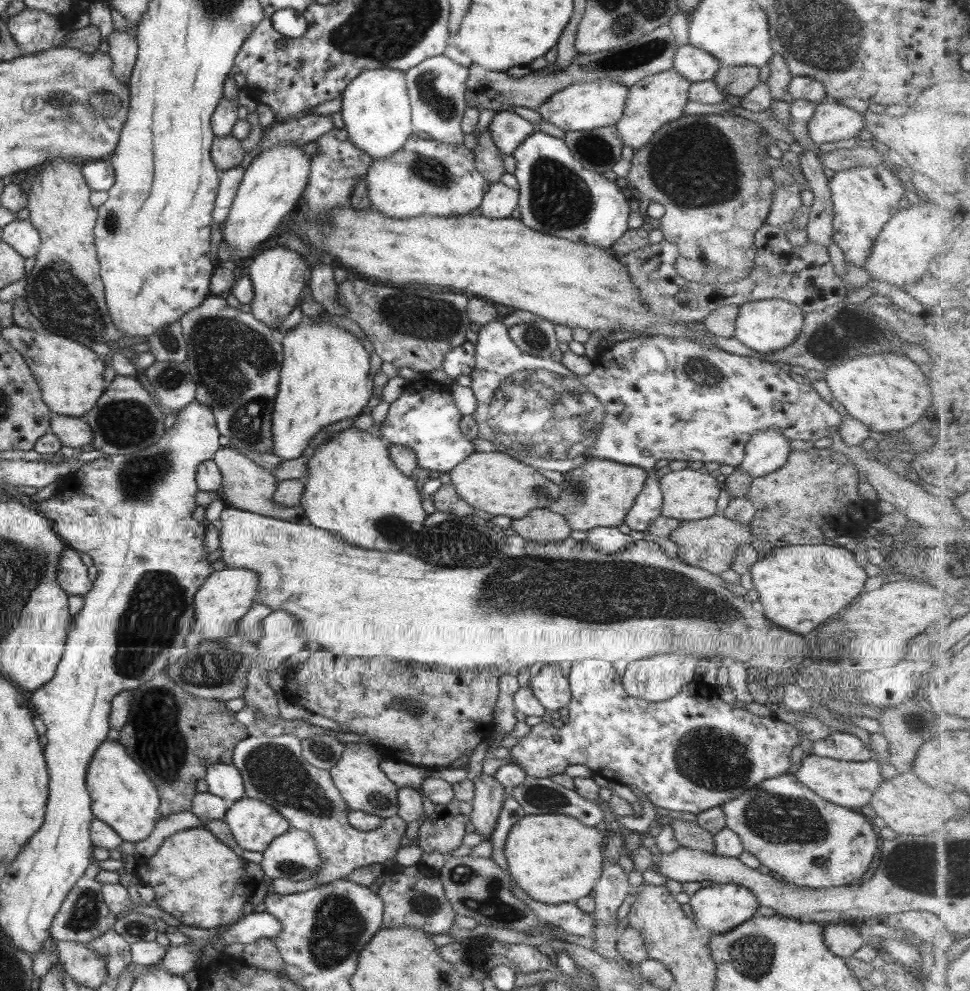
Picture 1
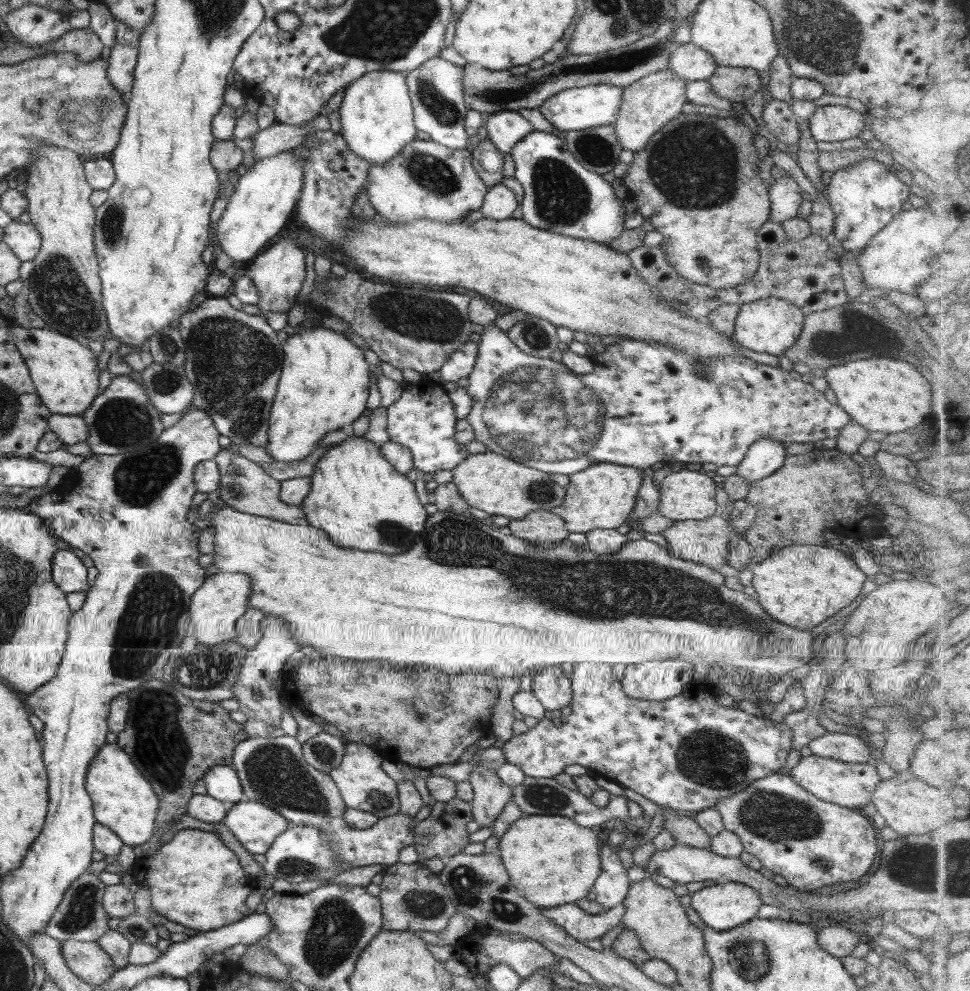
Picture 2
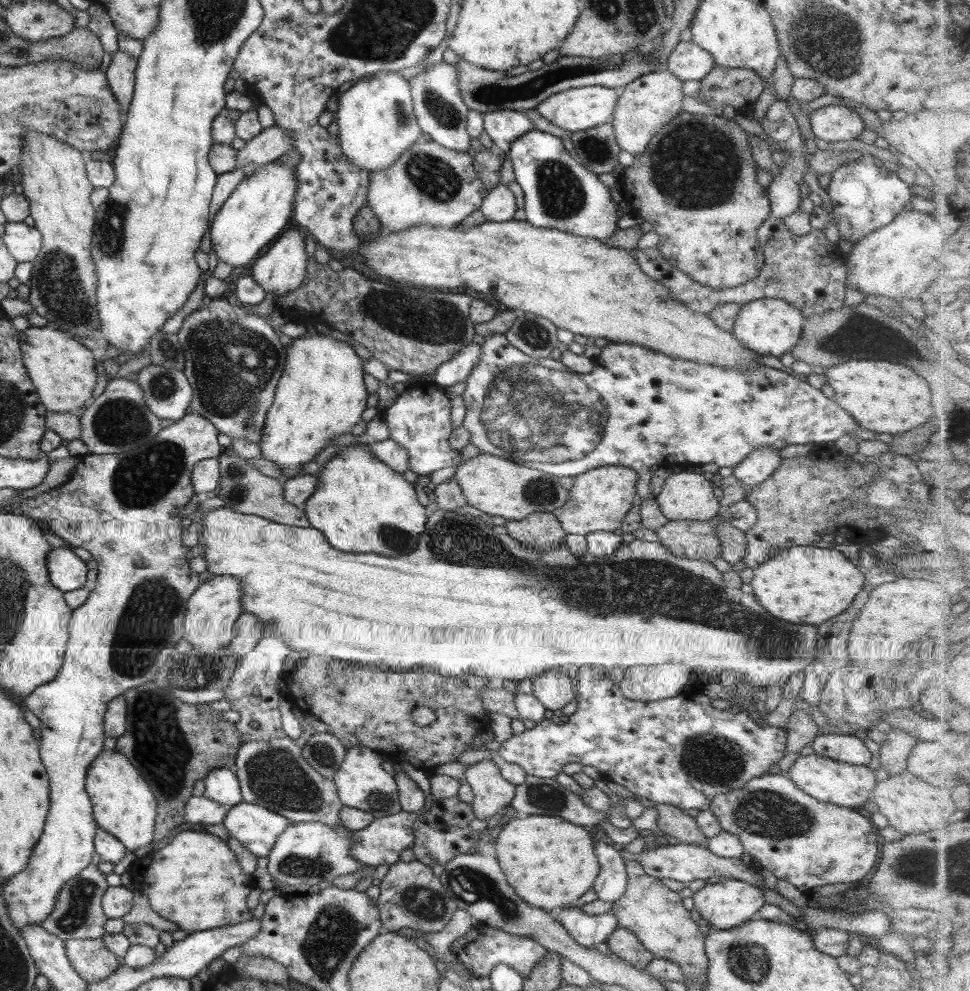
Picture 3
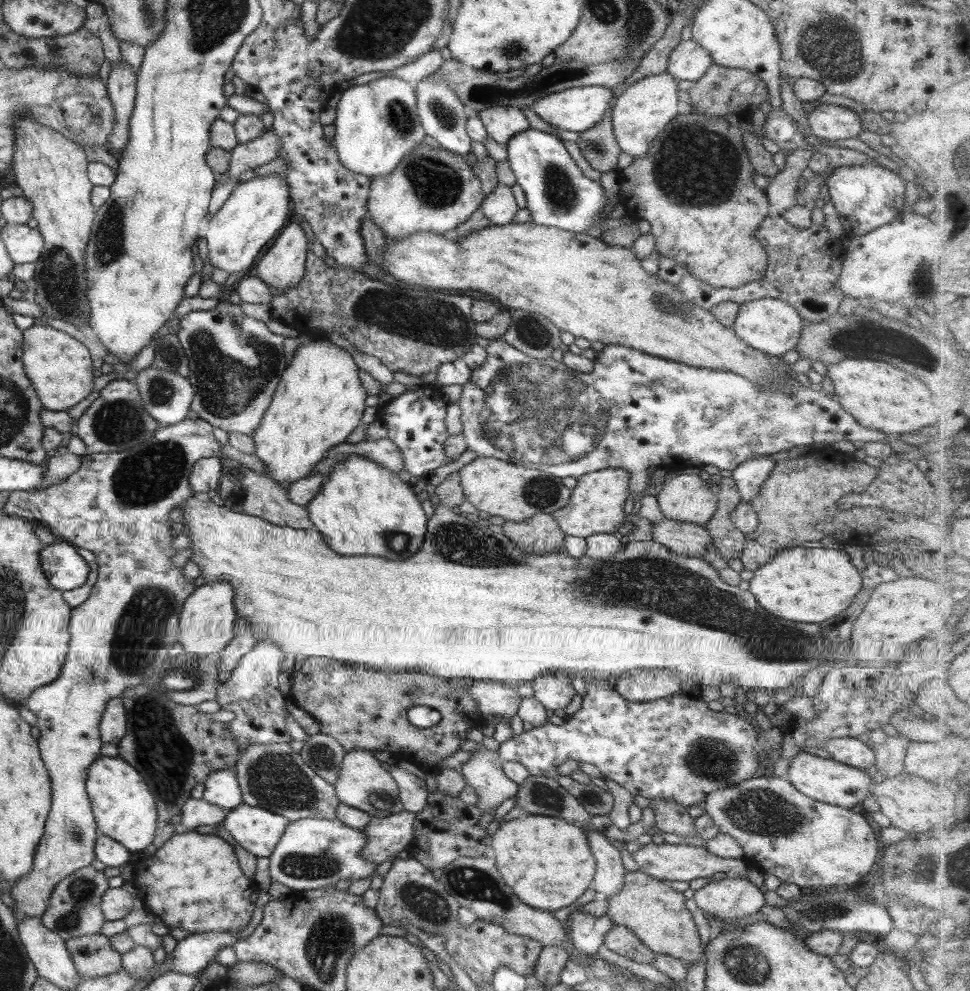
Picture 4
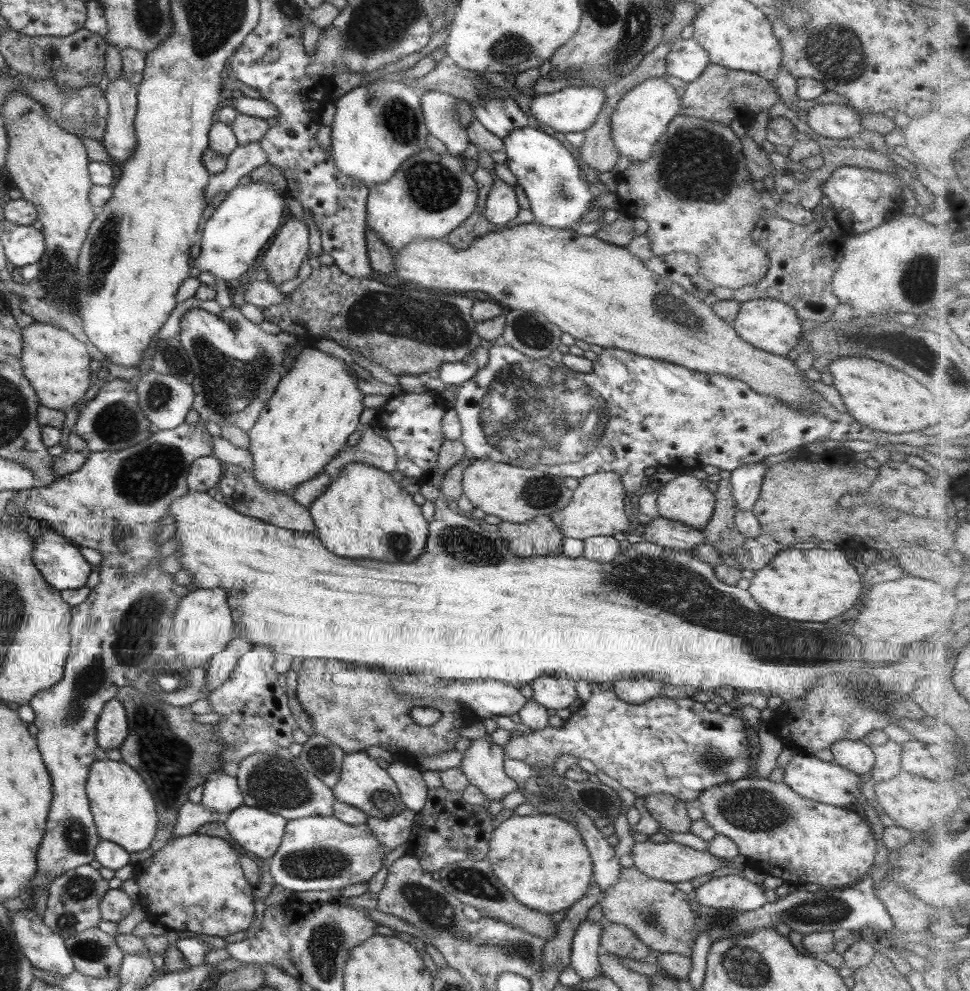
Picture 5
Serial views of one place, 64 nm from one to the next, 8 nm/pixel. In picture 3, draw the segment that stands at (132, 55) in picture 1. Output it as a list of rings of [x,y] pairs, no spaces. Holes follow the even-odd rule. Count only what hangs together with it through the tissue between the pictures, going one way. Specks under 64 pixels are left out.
[[[117,50],[111,55],[110,63],[105,71],[107,86],[123,115],[127,112],[133,94],[135,68],[136,61],[127,52]]]

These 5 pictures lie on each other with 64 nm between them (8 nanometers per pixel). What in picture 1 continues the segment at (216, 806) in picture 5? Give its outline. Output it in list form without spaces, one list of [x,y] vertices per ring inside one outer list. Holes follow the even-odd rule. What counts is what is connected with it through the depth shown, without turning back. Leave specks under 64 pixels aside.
[[[209,764],[204,779],[208,786],[208,793],[223,800],[236,801],[244,796],[241,774],[232,765]]]

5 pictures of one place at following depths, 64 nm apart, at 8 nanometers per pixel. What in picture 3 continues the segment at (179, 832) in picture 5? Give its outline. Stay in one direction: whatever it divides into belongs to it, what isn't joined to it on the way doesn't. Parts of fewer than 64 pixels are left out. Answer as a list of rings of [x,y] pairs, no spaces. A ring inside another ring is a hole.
[[[191,795],[182,811],[184,822],[189,822],[189,824],[222,824],[228,806],[217,804],[205,796]]]

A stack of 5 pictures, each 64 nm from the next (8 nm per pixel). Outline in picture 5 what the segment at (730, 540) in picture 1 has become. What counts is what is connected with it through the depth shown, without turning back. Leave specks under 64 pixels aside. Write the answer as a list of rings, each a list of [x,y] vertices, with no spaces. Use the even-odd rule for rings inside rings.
[[[661,517],[645,524],[642,534],[645,542],[685,552],[691,552],[696,545],[705,543],[702,530],[695,530],[676,520]]]

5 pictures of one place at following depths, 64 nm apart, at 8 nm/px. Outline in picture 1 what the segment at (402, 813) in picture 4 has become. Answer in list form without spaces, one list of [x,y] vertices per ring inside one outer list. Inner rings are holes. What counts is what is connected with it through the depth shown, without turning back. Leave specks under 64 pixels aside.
[[[281,733],[275,736],[248,735],[247,738],[240,740],[235,744],[231,756],[231,765],[241,774],[243,782],[244,796],[267,804],[275,809],[285,820],[288,820],[290,827],[309,831],[311,839],[315,841],[315,847],[319,851],[319,870],[311,876],[317,884],[325,884],[337,879],[343,879],[355,868],[369,866],[369,864],[383,864],[385,860],[392,863],[395,852],[399,848],[399,840],[405,836],[406,823],[401,820],[397,814],[389,818],[381,819],[379,827],[371,831],[359,831],[351,828],[347,822],[347,813],[349,808],[345,801],[340,798],[337,787],[333,784],[328,770],[310,766],[305,760],[298,756],[300,740],[294,734]]]

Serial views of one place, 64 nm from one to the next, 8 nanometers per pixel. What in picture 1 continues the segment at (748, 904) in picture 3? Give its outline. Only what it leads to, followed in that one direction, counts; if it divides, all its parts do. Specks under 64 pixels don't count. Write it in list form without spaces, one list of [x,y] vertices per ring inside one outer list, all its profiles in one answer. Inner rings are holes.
[[[713,883],[708,887],[701,887],[689,897],[688,901],[695,924],[707,935],[729,932],[751,916],[756,915],[756,910],[759,907],[755,895],[749,889],[731,883]]]

